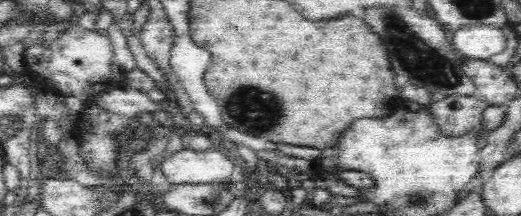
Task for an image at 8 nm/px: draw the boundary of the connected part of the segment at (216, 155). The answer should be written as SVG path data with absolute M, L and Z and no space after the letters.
M217 148L207 154L181 150L167 158L163 164L163 174L171 186L187 182L217 182L229 184L235 164Z

